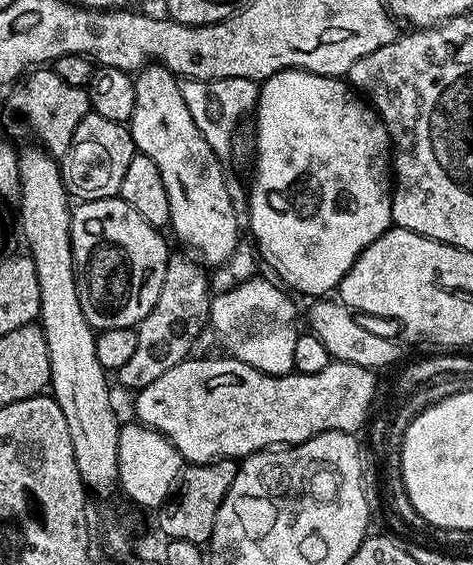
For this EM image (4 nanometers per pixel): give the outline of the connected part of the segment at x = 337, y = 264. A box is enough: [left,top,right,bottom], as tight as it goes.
[247,69,393,299]

